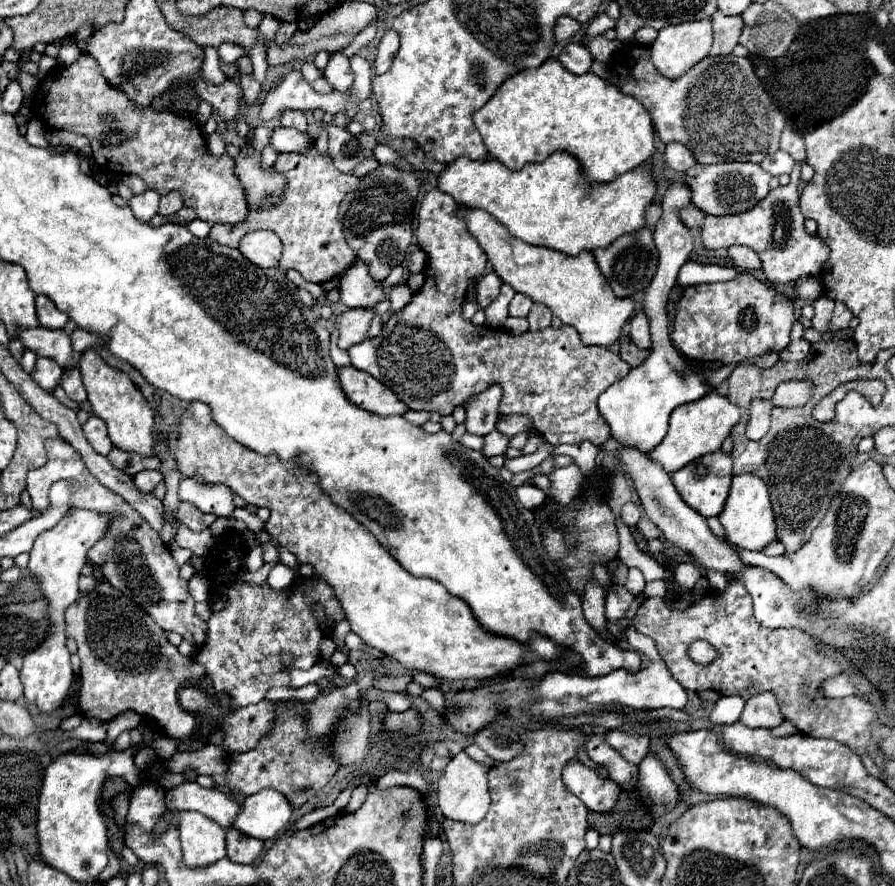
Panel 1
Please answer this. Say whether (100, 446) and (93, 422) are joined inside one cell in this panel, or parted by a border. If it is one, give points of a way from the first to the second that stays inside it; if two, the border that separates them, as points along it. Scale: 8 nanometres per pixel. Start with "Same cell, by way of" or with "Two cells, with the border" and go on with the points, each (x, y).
Same cell, by way of (102, 426)

